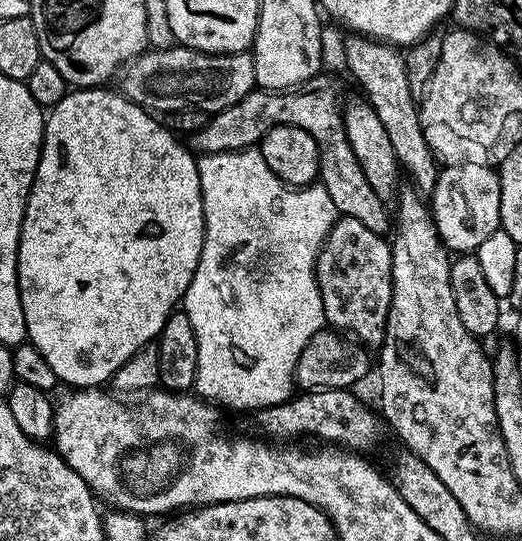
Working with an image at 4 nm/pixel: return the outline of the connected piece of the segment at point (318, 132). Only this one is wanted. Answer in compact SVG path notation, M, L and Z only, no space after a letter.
M328 73L316 75L308 79L301 87L290 87L288 91L267 91L254 89L247 93L235 105L209 115L207 125L191 136L191 147L201 155L223 153L224 151L243 151L253 149L261 142L268 131L276 127L298 127L311 137L315 137L315 145L319 149L320 182L331 193L331 201L335 201L338 212L347 217L355 217L355 221L367 225L371 233L385 235L391 227L391 215L385 212L386 204L375 195L375 190L367 183L363 169L359 167L351 145L348 144L347 133L344 132L342 115L343 100L337 83Z

